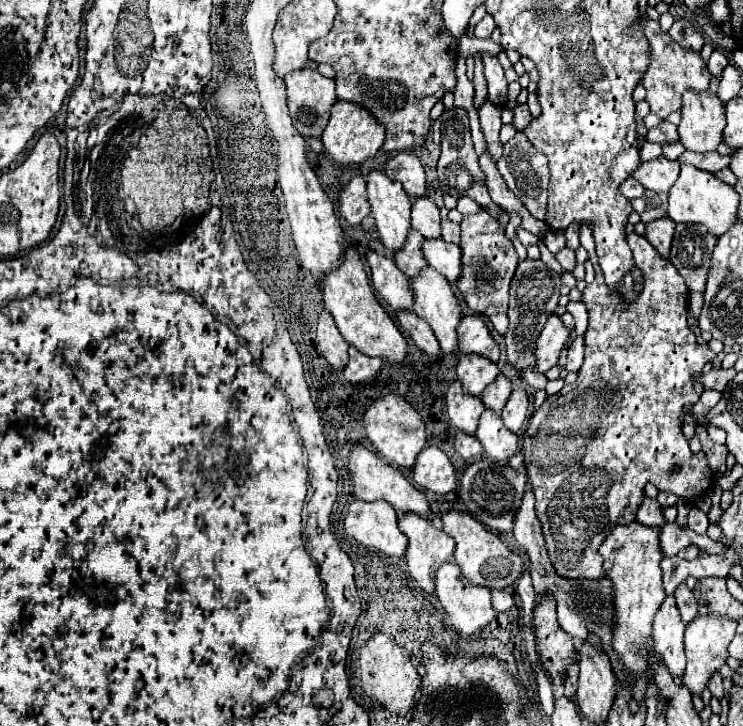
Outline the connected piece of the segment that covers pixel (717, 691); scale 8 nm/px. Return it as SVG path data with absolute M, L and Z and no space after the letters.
M718 671L712 673L712 677L708 679L708 689L710 689L712 695L716 695L718 699L722 699L722 695L724 695L724 687L722 687L722 677L720 677Z

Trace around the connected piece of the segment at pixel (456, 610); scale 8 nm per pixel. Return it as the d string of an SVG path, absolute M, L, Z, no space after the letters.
M444 563L440 569L438 569L438 577L436 577L436 597L438 601L442 601L442 607L444 611L448 613L448 617L452 619L454 627L462 633L476 633L478 629L486 627L494 617L494 609L490 605L490 591L486 587L480 587L480 585L474 585L470 583L460 567L456 563Z

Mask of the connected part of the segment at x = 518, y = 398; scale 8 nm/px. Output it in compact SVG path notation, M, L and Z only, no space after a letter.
M522 389L512 391L506 407L502 409L502 421L504 421L504 425L510 431L518 433L522 429L524 421L526 421L526 411L528 411L528 395L526 395L526 391L522 391Z

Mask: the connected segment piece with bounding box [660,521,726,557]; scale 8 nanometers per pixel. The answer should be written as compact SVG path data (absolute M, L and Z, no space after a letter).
M674 521L674 523L666 523L662 527L662 531L660 531L660 547L662 547L662 553L666 557L678 555L678 551L686 549L688 545L696 545L700 549L706 549L708 553L726 553L722 543L712 541L708 535L696 535L686 525L678 525Z

